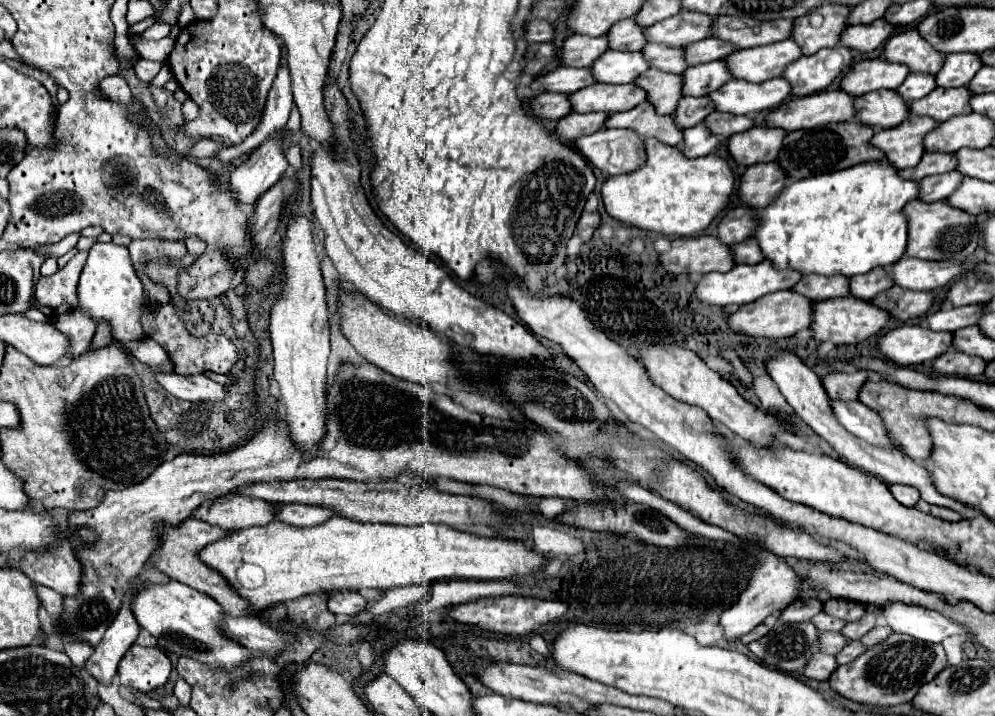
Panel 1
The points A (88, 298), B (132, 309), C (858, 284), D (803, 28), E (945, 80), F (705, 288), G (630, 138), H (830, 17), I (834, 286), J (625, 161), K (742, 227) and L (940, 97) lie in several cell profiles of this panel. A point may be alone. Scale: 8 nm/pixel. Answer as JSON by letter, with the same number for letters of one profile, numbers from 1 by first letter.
{"A":1,"B":1,"C":2,"D":3,"E":4,"F":5,"G":6,"H":3,"I":7,"J":6,"K":8,"L":9}

